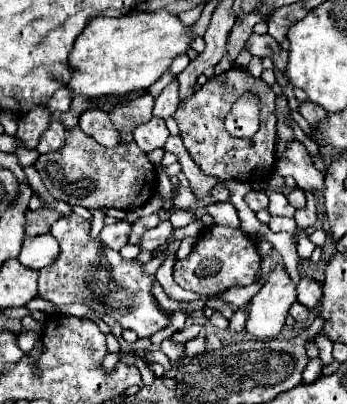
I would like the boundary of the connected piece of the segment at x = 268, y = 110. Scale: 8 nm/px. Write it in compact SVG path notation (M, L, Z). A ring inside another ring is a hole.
M231 67L229 71L213 77L199 91L195 91L191 99L183 101L173 117L181 129L181 139L183 139L185 149L189 151L191 159L199 165L199 169L205 175L213 175L221 181L237 179L243 183L263 183L263 181L267 181L267 177L273 175L275 161L277 161L277 157L275 157L275 143L277 143L275 95L265 81L255 79L245 69ZM245 91L257 93L261 97L261 103L263 103L261 127L249 139L229 135L225 125L223 125L225 115L231 109L231 105L235 103L237 95L241 95Z

